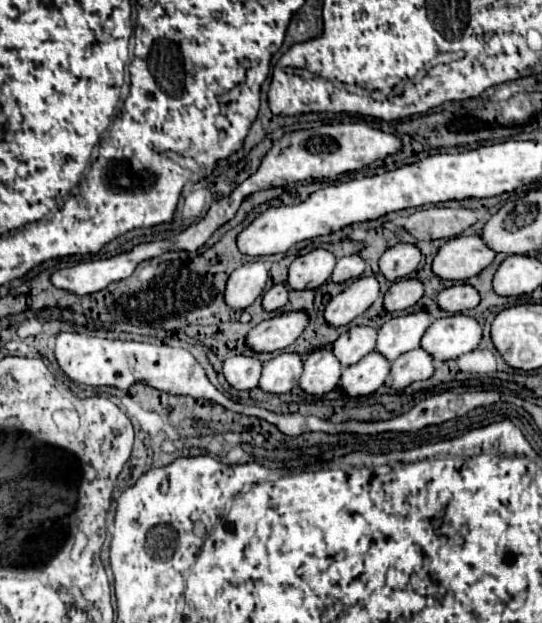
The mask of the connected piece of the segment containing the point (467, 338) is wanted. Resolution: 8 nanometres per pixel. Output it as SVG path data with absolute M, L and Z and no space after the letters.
M464 314L434 320L428 332L422 336L422 348L434 360L456 360L466 352L472 352L482 340L482 326Z

